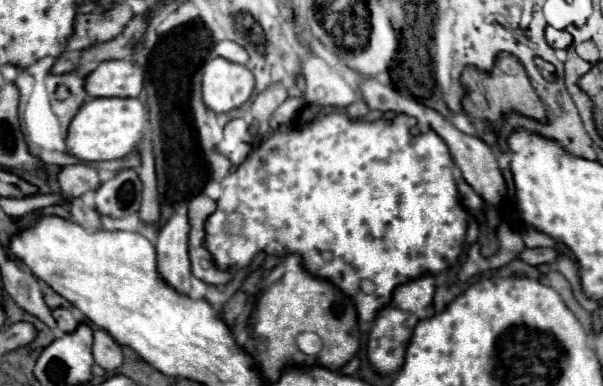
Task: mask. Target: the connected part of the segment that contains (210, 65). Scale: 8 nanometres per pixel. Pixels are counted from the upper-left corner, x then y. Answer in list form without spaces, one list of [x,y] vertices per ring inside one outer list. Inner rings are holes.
[[[221,56],[211,58],[203,66],[201,94],[203,102],[213,112],[229,112],[241,104],[245,104],[255,90],[253,74],[231,60]]]

